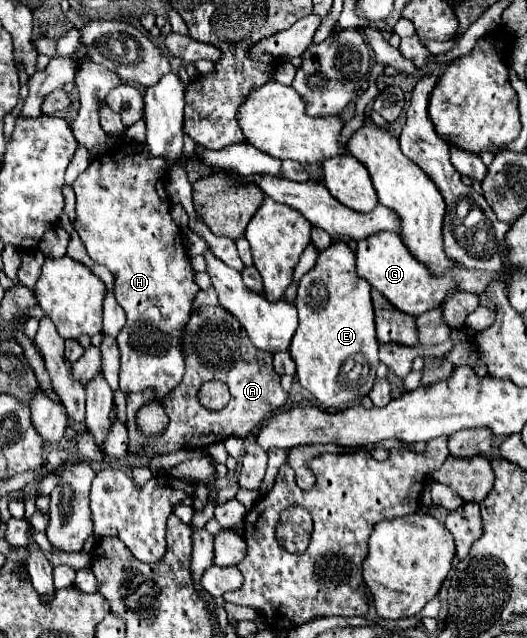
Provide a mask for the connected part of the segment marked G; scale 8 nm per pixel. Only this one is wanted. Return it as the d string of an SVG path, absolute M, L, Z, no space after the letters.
M378 232L374 236L358 240L358 244L356 244L356 274L360 278L368 280L370 286L376 288L380 294L384 294L386 300L394 308L398 308L410 316L420 316L426 310L440 306L440 302L444 300L446 292L452 286L458 286L458 290L482 294L488 288L488 282L504 284L504 278L508 278L508 274L504 274L504 270L500 270L500 274L496 274L496 278L492 278L492 274L484 274L480 270L464 270L460 266L446 272L444 276L432 276L430 270L408 252L408 248L402 244L402 238L394 232Z

